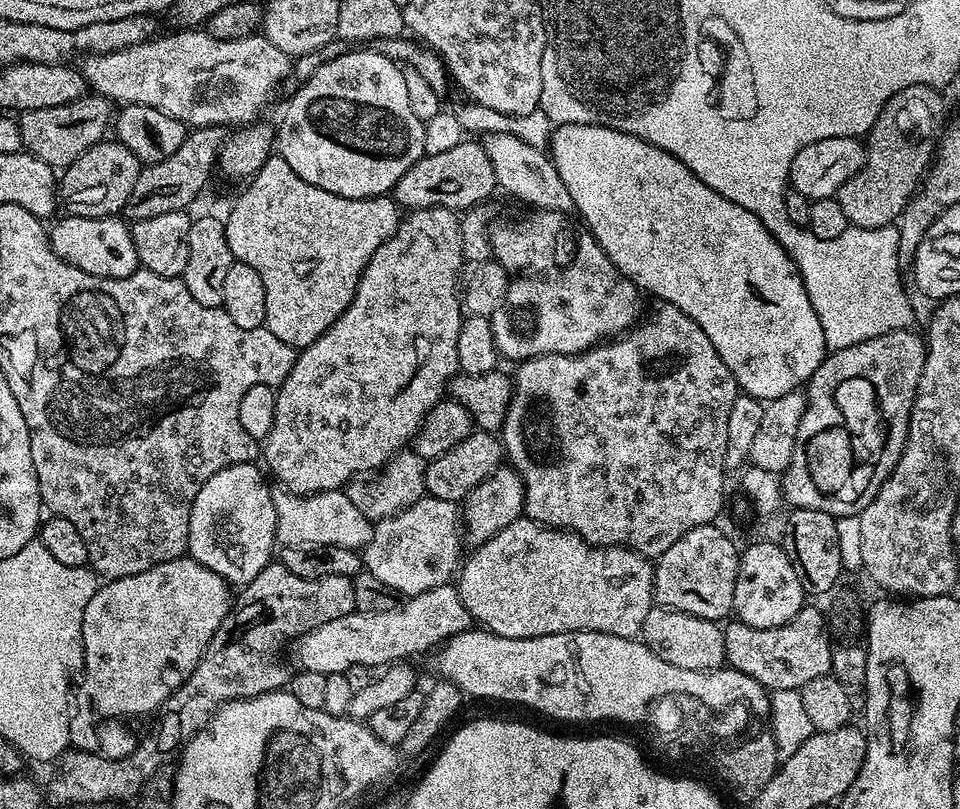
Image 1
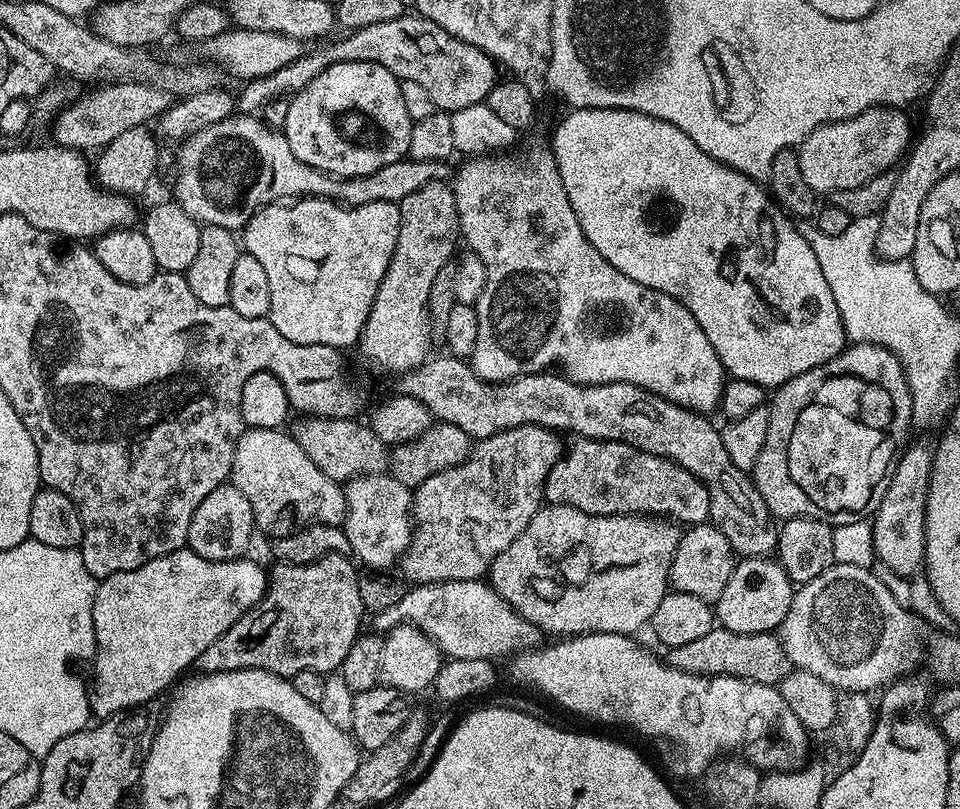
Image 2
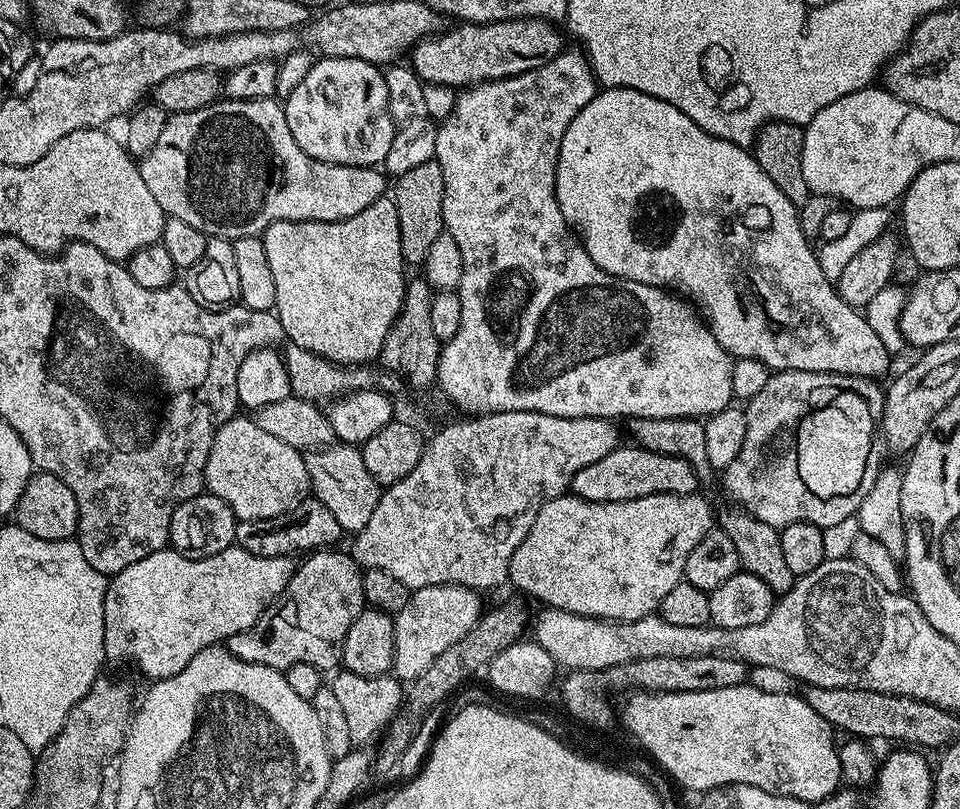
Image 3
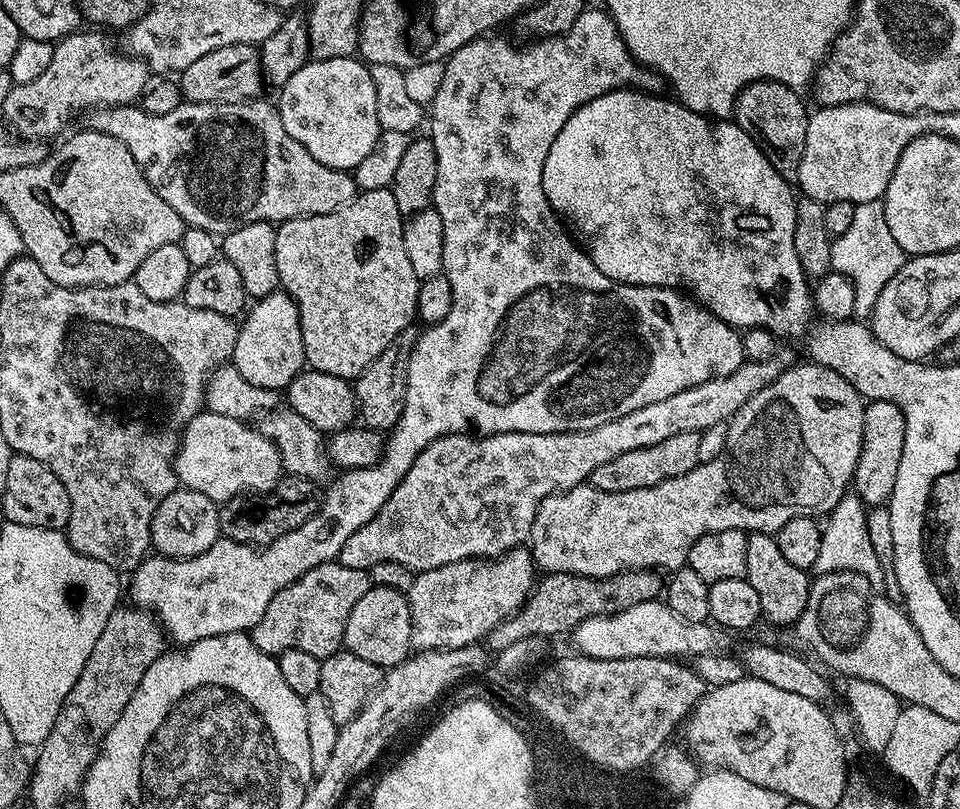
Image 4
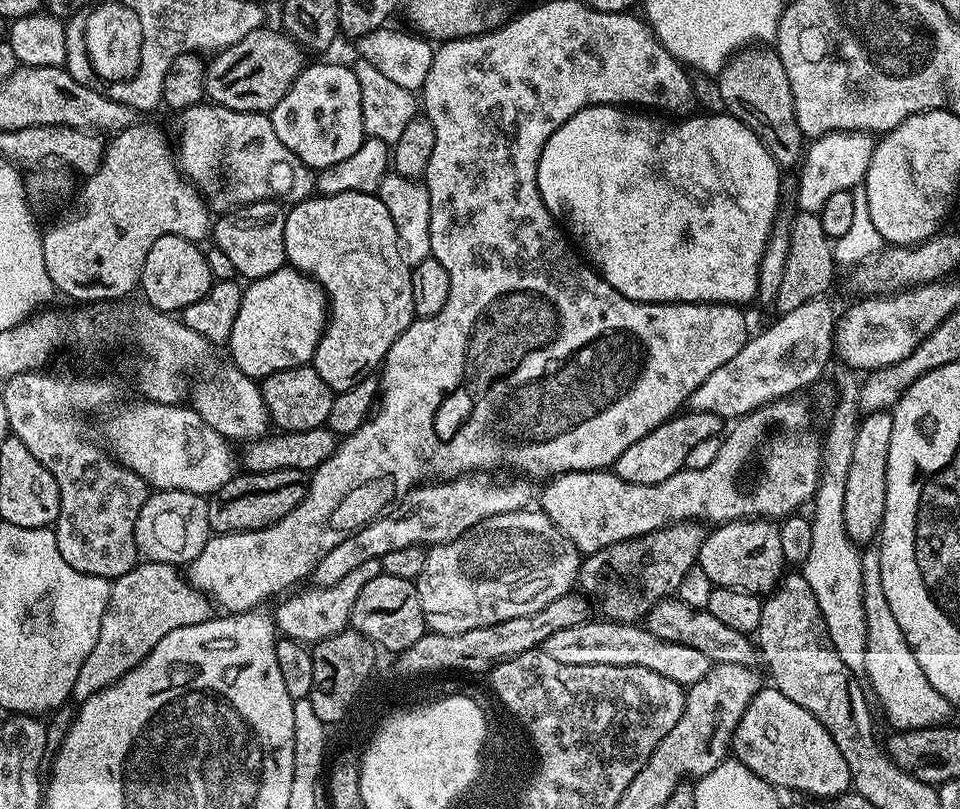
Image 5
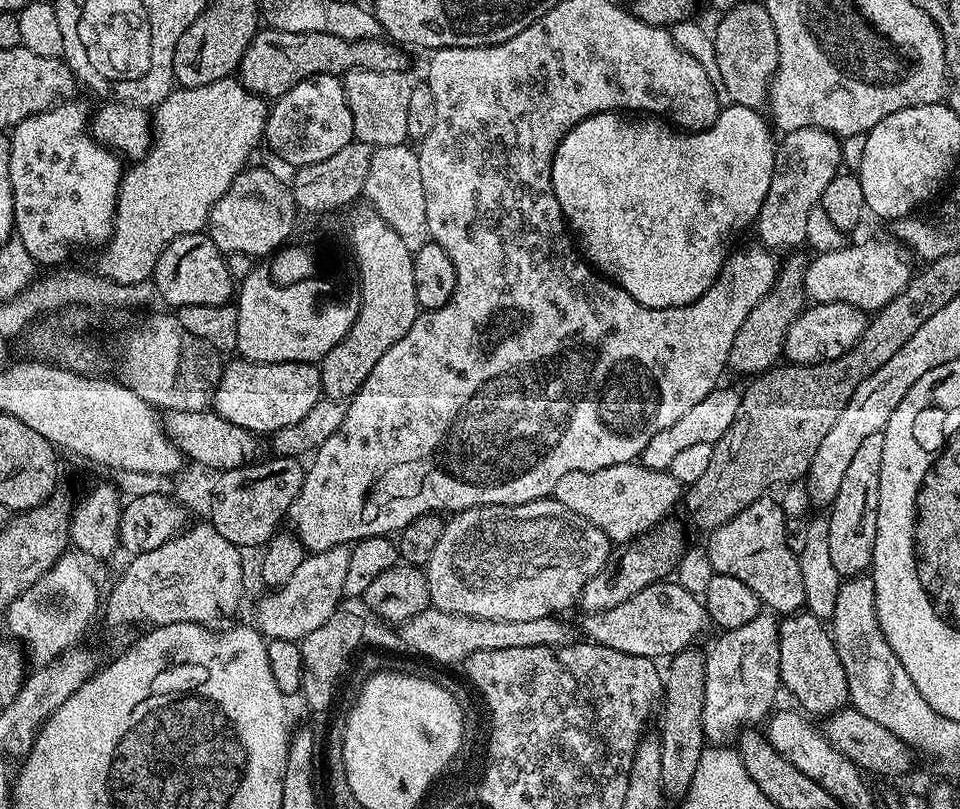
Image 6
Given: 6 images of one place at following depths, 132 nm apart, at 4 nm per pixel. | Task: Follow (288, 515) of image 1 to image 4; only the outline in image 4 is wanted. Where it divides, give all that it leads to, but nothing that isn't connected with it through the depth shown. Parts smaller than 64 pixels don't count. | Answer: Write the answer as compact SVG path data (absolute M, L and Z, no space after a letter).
M201 410L179 433L174 467L176 479L183 487L206 494L213 502L233 500L241 494L269 492L284 472L274 442L263 436L259 427L207 410Z

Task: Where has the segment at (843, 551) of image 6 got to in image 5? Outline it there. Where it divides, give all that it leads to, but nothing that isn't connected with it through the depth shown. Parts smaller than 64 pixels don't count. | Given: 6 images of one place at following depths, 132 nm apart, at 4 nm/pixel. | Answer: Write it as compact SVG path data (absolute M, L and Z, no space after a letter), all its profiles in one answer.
M867 413L857 426L850 472L843 499L843 517L846 534L857 546L868 546L880 535L880 527L886 514L886 454L890 454L890 430L894 430L893 413Z

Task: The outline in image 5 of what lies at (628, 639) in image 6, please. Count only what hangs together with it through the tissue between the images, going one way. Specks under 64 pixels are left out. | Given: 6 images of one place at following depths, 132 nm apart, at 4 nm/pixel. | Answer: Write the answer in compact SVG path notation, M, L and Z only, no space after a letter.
M669 598L658 602L648 611L642 621L643 627L650 630L658 638L666 638L666 642L682 642L682 646L690 646L706 654L713 664L748 664L757 659L758 648L751 635L733 630L726 626L719 618L714 618L707 608L686 606L678 598Z

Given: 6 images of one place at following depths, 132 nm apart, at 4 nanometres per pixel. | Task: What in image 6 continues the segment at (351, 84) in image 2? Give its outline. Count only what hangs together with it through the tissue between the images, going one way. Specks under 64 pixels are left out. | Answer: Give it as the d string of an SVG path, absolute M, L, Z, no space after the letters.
M318 74L298 82L286 94L275 97L268 110L263 143L280 160L292 164L293 169L322 162L338 154L342 146L353 143L354 118L346 102L341 77Z

